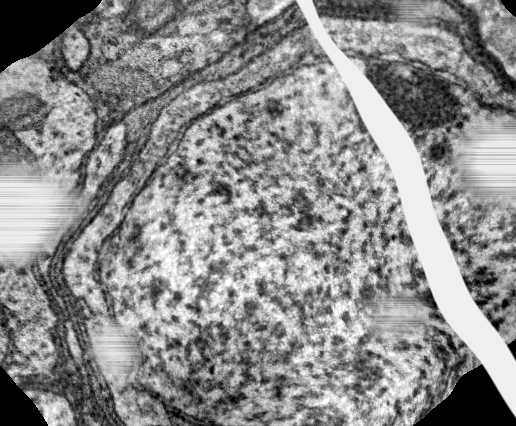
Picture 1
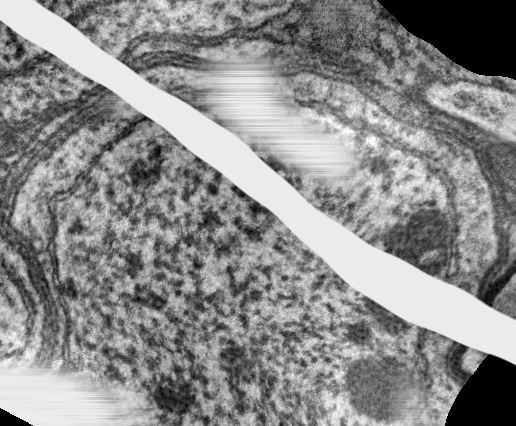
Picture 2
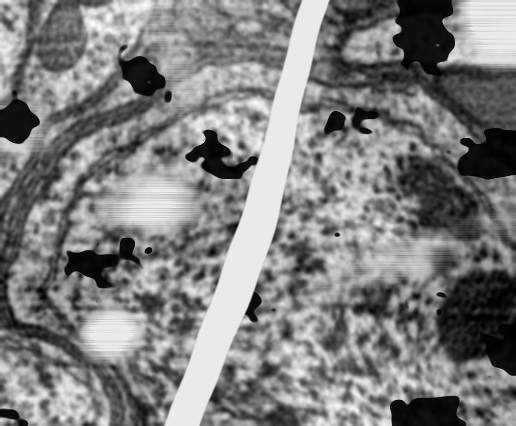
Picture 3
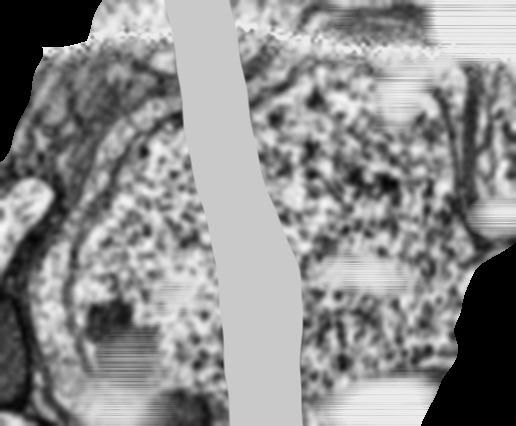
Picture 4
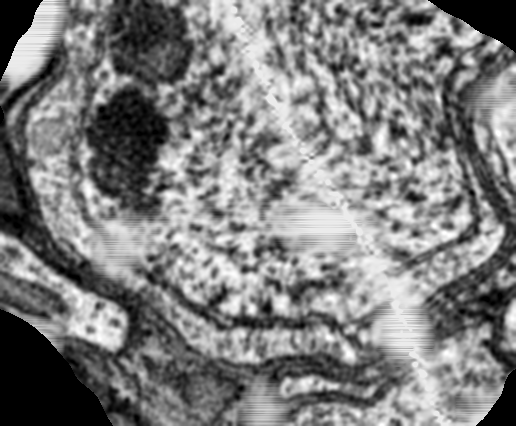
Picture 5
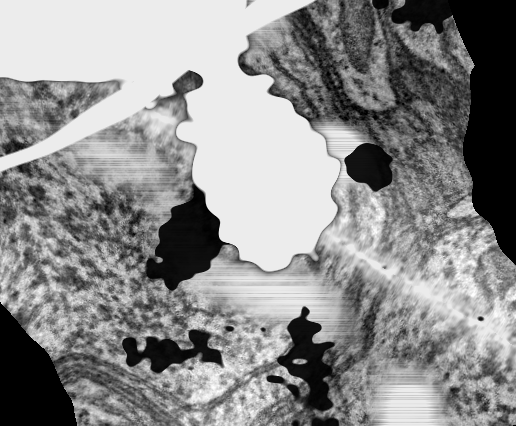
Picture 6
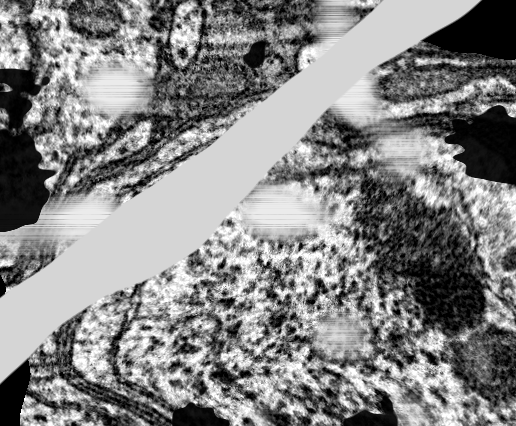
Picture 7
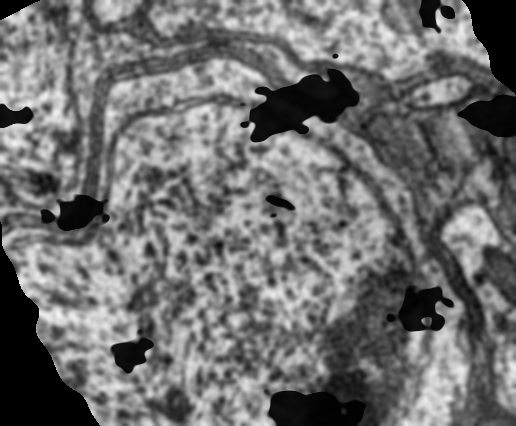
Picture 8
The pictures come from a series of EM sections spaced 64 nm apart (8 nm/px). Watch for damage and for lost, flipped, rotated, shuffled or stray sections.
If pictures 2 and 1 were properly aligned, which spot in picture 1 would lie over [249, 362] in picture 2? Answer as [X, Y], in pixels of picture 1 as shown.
[372, 291]

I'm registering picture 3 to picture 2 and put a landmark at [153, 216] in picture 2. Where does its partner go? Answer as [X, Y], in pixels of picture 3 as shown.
[149, 258]

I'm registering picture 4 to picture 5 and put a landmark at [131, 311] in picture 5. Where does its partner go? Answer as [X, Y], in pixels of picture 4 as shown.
[65, 191]

